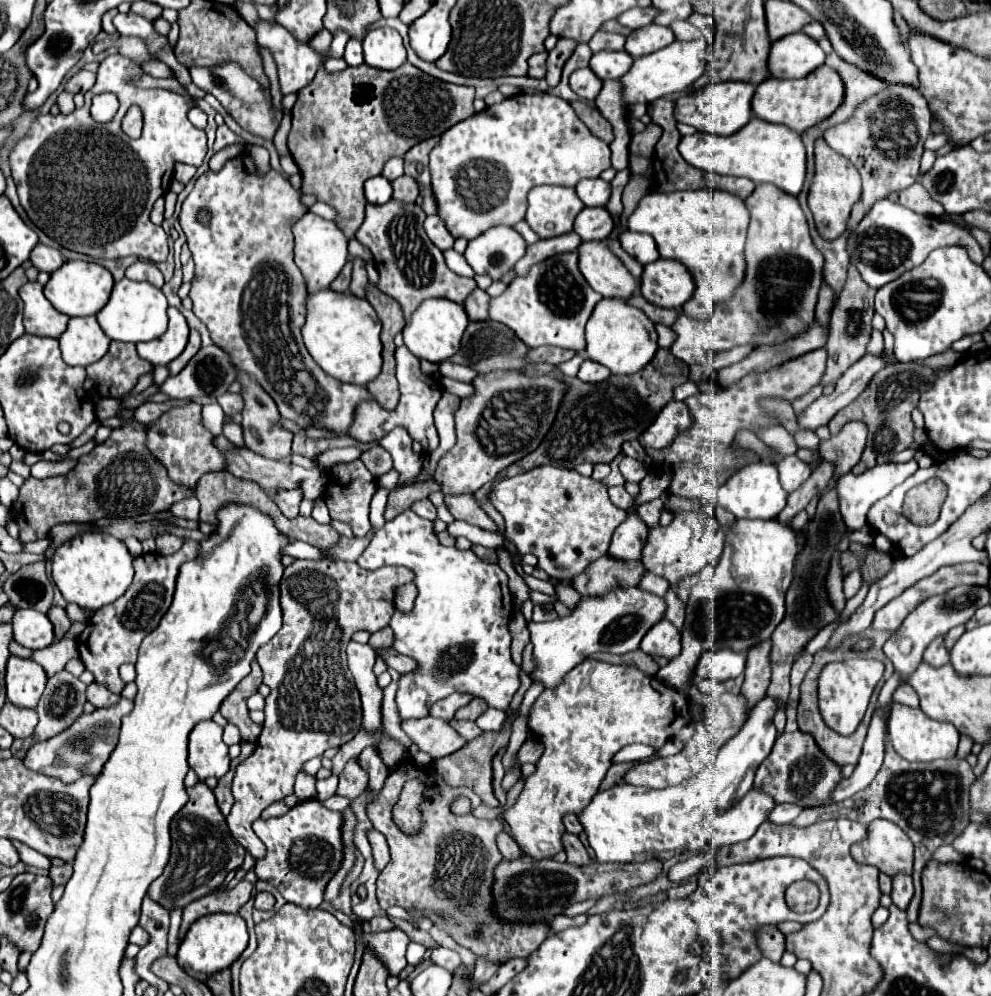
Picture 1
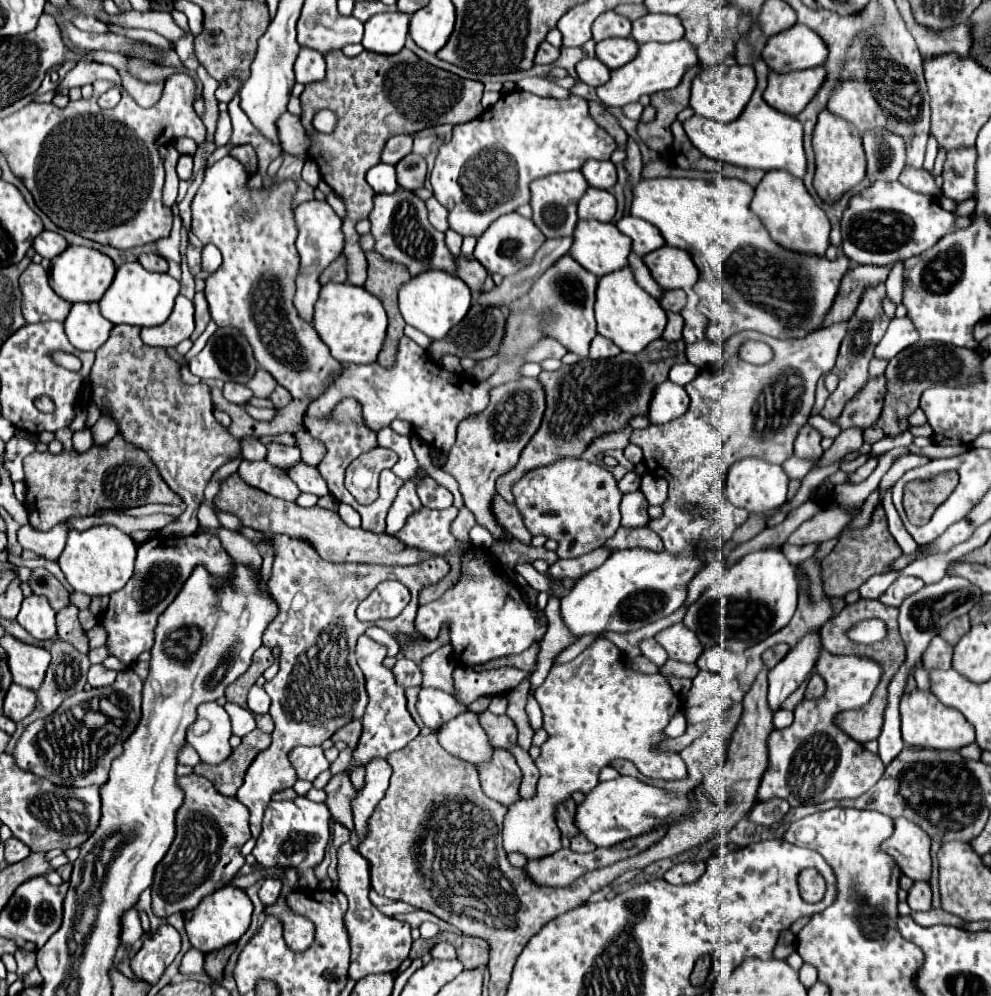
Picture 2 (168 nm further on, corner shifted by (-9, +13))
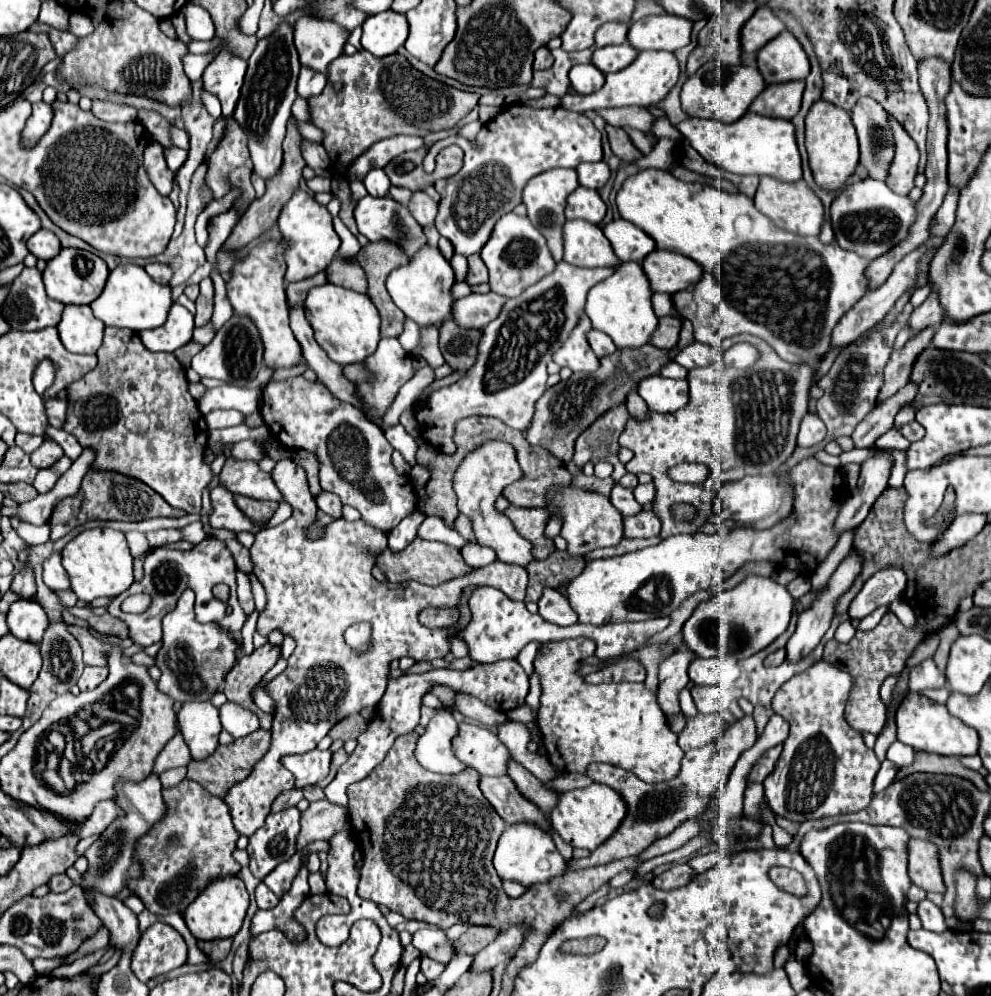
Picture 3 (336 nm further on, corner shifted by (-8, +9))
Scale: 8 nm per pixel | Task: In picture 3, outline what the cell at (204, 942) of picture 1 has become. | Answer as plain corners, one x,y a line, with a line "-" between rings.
231,876
231,878
219,878
217,882
213,880
211,886
207,886
185,910
183,918
187,928
197,940
219,940
219,938
231,938
239,932
245,912
249,908
249,894
245,890
245,884
241,878

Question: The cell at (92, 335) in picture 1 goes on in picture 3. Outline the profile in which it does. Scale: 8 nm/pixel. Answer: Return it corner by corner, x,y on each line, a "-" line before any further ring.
65,306
63,318
57,324
57,330
59,330
59,336
61,336
63,346
69,352
75,352
75,354
95,354
99,350
99,346
101,346
105,326
103,326
103,322
99,322
93,316
93,312
91,312
89,306

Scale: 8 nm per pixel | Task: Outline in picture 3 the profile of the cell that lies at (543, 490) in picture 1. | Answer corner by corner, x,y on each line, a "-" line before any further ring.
575,484
547,490
547,510
551,518
561,518
561,536
567,540
569,556
583,556
595,548
615,546
623,538
623,516
611,504
609,496
593,490
581,490

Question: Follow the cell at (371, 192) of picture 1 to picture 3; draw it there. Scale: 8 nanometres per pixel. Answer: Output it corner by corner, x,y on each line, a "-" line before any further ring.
371,170
363,178
363,184
371,196
387,196
389,188
391,188
391,182
383,170

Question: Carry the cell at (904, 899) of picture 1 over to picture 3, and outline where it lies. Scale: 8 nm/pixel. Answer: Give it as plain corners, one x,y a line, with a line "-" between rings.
921,900
919,906
917,906
917,916
921,918
921,924
923,928
931,930
931,932
943,932
947,930
945,926
945,918
941,914
941,910
931,902
931,900

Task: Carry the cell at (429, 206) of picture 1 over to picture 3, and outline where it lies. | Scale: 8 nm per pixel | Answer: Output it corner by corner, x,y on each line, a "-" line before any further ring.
391,186
389,192
391,197
401,204
407,204
413,195
409,189
396,186

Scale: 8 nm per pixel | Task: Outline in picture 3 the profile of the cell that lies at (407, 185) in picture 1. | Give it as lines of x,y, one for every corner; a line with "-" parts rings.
419,148
415,152
405,152
401,156
397,156
395,160
391,160
387,164
385,174
389,176
393,186
403,186
409,188
413,192
417,190
425,190
427,186
431,186
435,182
433,174
427,174
423,170
423,158
425,158
427,150

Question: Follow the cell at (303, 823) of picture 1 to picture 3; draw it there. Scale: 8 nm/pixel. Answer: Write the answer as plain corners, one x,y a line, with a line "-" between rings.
285,808
269,814
265,824
249,838
249,870
255,878
263,880
277,864
285,862
297,852
301,810

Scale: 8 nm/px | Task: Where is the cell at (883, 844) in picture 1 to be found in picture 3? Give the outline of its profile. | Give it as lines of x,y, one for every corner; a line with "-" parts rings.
909,838
907,854
909,854
911,882
923,888
925,892
945,892
941,870
939,870
937,846
921,838

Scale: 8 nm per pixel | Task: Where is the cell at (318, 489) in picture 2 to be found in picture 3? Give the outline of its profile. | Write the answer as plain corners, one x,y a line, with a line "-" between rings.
321,490
317,496
315,496
315,502
317,502
317,508
323,510
325,514
333,516
333,518
341,518
341,500
337,494
331,494
331,492
325,492

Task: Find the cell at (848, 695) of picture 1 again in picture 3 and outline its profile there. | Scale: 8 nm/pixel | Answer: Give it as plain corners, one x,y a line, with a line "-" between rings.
817,662
801,676
795,676
787,684
783,684
781,690
775,694
773,698
775,714
783,716
791,724
791,734
783,742
783,752
775,764
775,770
763,782
765,800
767,804
771,804
771,810
775,814
785,816
793,822
803,822
811,818
859,812
869,806
873,798
873,780
881,762
877,760
875,752
865,746
863,738
859,738
859,734
847,722
841,722
853,684
855,680
845,670
829,662

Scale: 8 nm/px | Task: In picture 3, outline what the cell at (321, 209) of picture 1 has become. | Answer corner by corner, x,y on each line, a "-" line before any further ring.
316,176
306,183
308,188
314,193
331,192
331,179

